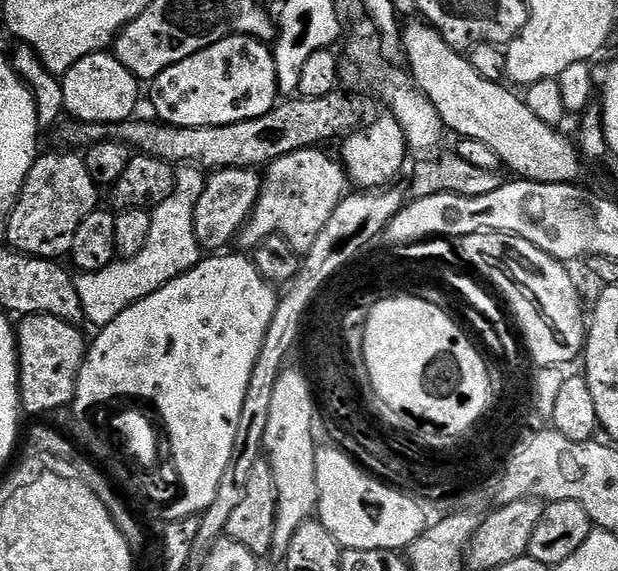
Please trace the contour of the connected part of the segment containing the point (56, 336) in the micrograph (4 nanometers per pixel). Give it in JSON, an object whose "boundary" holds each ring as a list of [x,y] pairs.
{"boundary":[[[37,314],[36,316],[24,316],[17,324],[17,347],[19,350],[19,398],[24,413],[35,418],[43,418],[46,412],[55,412],[72,403],[77,390],[77,378],[83,365],[83,359],[87,356],[89,347],[88,337],[83,337],[78,332],[76,325],[70,320],[53,318],[49,314]]]}

